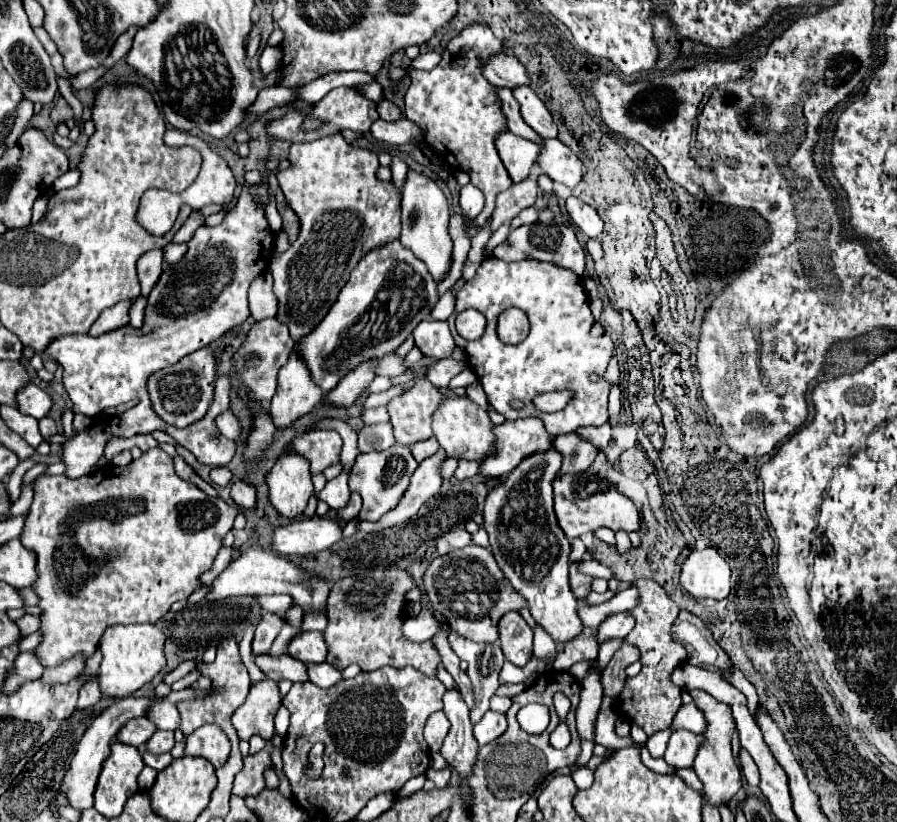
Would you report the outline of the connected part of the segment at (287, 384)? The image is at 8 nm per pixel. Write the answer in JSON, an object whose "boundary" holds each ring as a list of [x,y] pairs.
{"boundary":[[[290,353],[288,365],[280,369],[278,391],[270,401],[270,415],[278,431],[290,427],[296,419],[308,415],[322,399],[322,391],[312,383],[306,365]]]}

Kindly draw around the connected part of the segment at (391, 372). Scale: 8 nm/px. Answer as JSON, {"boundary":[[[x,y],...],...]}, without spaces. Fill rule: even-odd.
{"boundary":[[[395,353],[388,354],[384,356],[376,368],[377,376],[395,377],[401,375],[407,367],[404,364],[404,359],[402,360]]]}

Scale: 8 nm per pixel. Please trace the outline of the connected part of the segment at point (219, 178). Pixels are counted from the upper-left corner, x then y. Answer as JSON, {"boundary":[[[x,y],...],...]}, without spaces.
{"boundary":[[[168,129],[164,133],[164,143],[190,145],[198,149],[202,155],[202,169],[196,181],[184,193],[180,193],[182,203],[190,205],[192,209],[202,209],[204,205],[212,205],[212,203],[228,205],[232,201],[236,187],[234,175],[228,163],[218,153],[214,153],[202,139],[178,129]]]}

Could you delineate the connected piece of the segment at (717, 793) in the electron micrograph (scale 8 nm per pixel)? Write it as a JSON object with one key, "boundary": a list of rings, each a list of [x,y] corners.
{"boundary":[[[694,689],[690,693],[694,697],[694,703],[704,711],[706,719],[708,719],[708,727],[704,731],[706,735],[706,741],[704,745],[700,747],[698,755],[696,755],[696,761],[694,761],[694,771],[698,775],[698,779],[702,781],[704,785],[704,801],[708,805],[724,805],[728,803],[734,793],[742,787],[742,779],[740,779],[740,769],[734,761],[734,755],[732,755],[732,747],[730,747],[730,741],[732,741],[732,735],[734,735],[734,721],[732,721],[732,711],[728,709],[728,705],[716,701],[712,695],[700,691],[700,689]]]}

